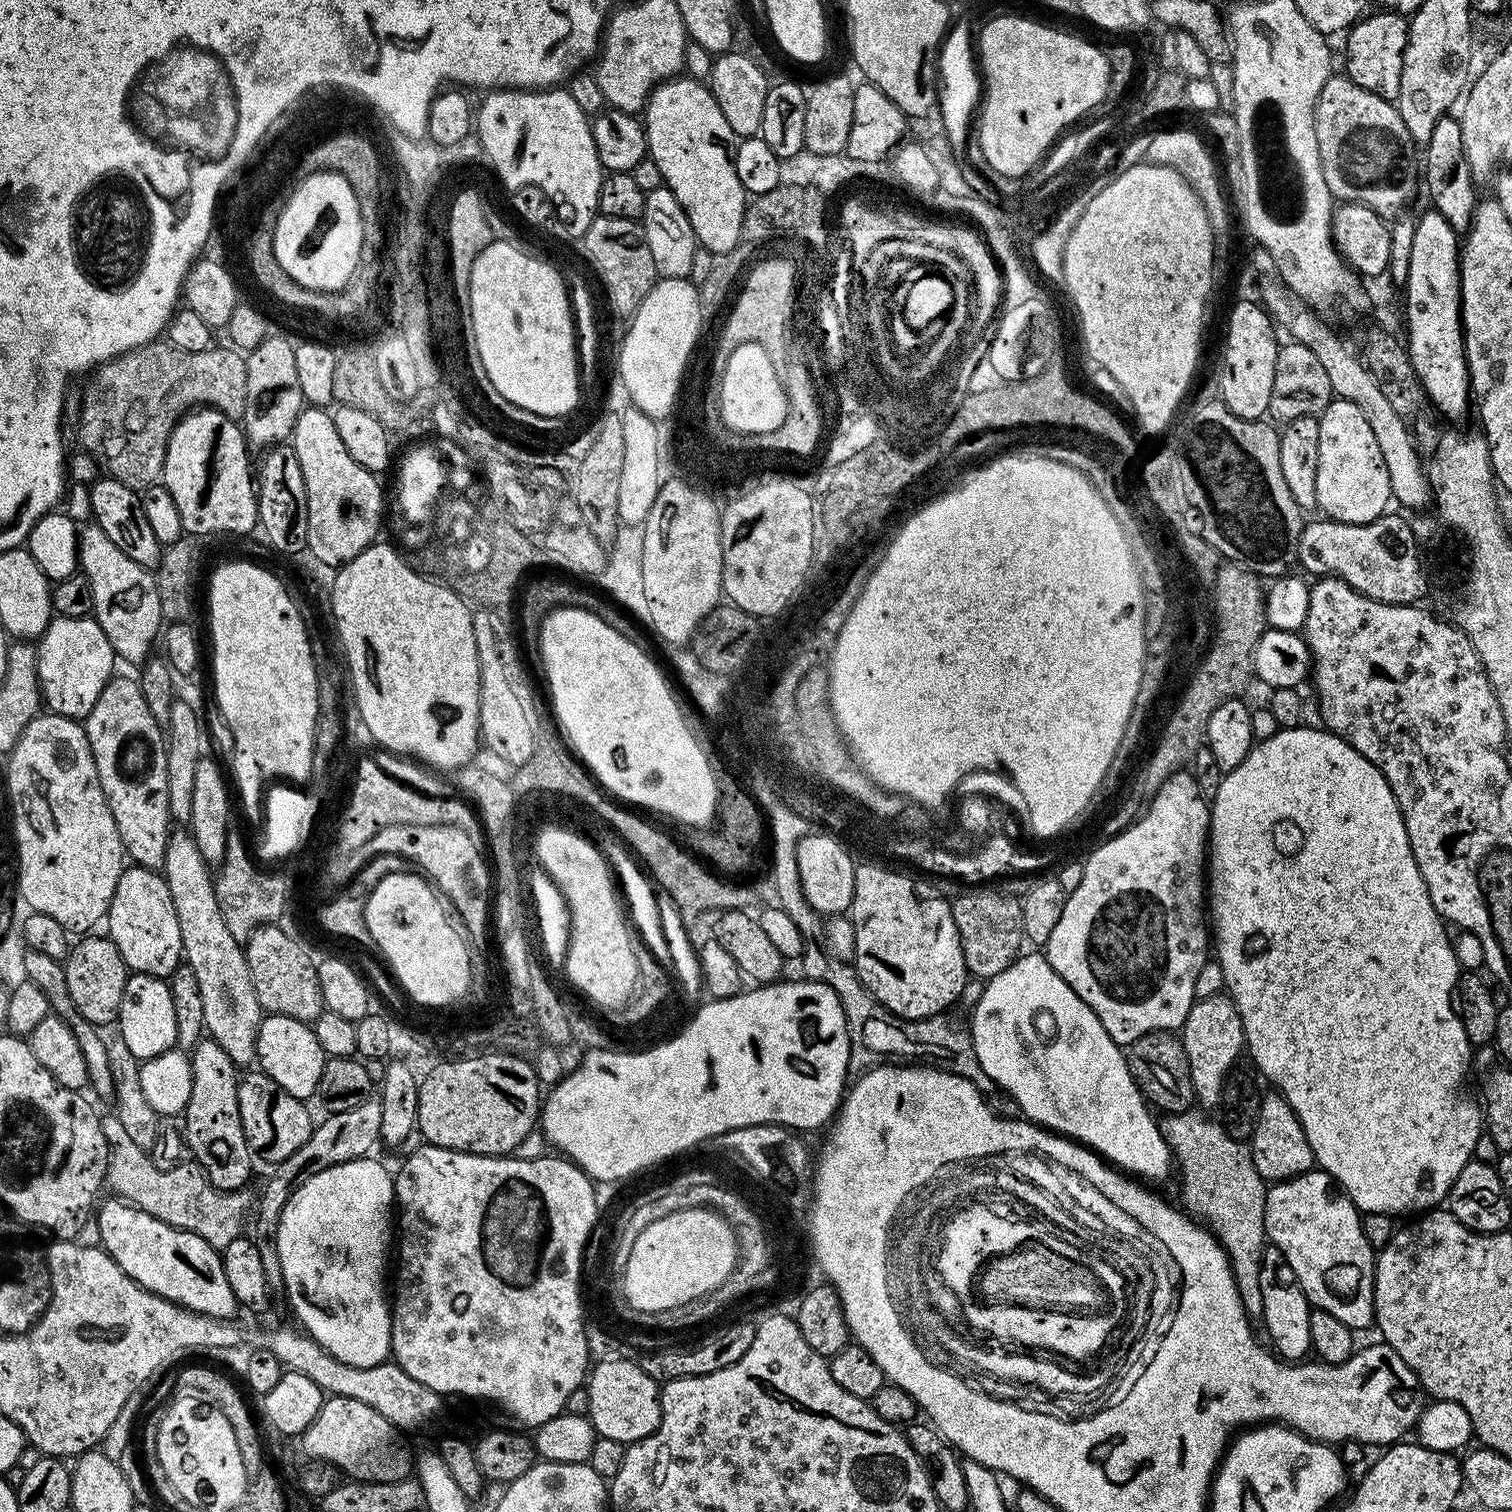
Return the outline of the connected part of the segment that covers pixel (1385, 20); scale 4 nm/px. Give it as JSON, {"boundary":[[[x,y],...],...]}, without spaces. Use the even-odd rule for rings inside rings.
{"boundary":[[[1376,10],[1347,29],[1346,75],[1362,90],[1378,94],[1383,100],[1395,101],[1401,85],[1403,55],[1406,54],[1409,17],[1399,12]],[[1373,15],[1373,16],[1372,16]]]}

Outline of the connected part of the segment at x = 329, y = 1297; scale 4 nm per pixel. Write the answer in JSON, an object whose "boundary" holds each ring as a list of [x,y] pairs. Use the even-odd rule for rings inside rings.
{"boundary":[[[365,1158],[335,1164],[314,1174],[314,1178],[310,1178],[310,1182],[302,1182],[302,1186],[298,1186],[298,1190],[294,1190],[294,1194],[290,1194],[290,1198],[280,1214],[278,1234],[276,1235],[278,1262],[282,1262],[282,1278],[286,1297],[288,1296],[297,1318],[300,1319],[299,1327],[312,1339],[317,1340],[334,1358],[359,1368],[385,1363],[392,1350],[392,1310],[389,1293],[387,1291],[384,1293],[384,1275],[388,1272],[388,1243],[391,1240],[393,1243],[394,1240],[394,1176],[391,1171],[388,1173],[378,1161],[372,1159]]]}

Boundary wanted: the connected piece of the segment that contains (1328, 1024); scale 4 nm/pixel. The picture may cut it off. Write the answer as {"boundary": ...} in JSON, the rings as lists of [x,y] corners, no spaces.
{"boundary":[[[1301,726],[1301,727],[1298,727],[1298,728],[1281,728],[1281,729],[1280,729],[1280,731],[1278,731],[1278,732],[1276,732],[1276,733],[1275,733],[1275,734],[1274,734],[1274,738],[1266,738],[1266,739],[1265,739],[1265,740],[1262,740],[1262,741],[1259,741],[1259,743],[1257,743],[1257,744],[1256,744],[1256,745],[1255,745],[1255,746],[1254,746],[1254,747],[1253,747],[1253,748],[1252,748],[1252,749],[1251,749],[1251,750],[1250,750],[1250,754],[1249,754],[1249,755],[1248,755],[1248,757],[1247,757],[1247,758],[1246,758],[1246,759],[1244,759],[1244,760],[1243,760],[1243,761],[1242,761],[1242,762],[1241,762],[1241,764],[1239,764],[1239,766],[1237,766],[1237,767],[1236,767],[1236,768],[1235,768],[1235,769],[1234,769],[1234,770],[1233,770],[1233,771],[1232,771],[1232,772],[1229,772],[1229,773],[1227,773],[1227,775],[1225,775],[1225,776],[1224,776],[1224,777],[1223,777],[1223,779],[1221,779],[1221,781],[1220,781],[1220,785],[1219,785],[1219,786],[1218,786],[1218,794],[1217,794],[1217,795],[1216,795],[1216,799],[1215,799],[1215,800],[1213,800],[1213,801],[1211,801],[1211,804],[1210,804],[1210,855],[1209,855],[1209,856],[1208,856],[1208,857],[1207,857],[1207,860],[1206,860],[1206,892],[1207,892],[1207,895],[1208,895],[1208,896],[1209,896],[1209,897],[1210,897],[1210,932],[1211,932],[1211,935],[1212,935],[1212,936],[1213,936],[1213,937],[1214,937],[1214,958],[1215,958],[1215,959],[1216,959],[1216,961],[1217,961],[1217,962],[1218,962],[1218,963],[1220,963],[1220,965],[1221,965],[1221,966],[1222,966],[1222,974],[1223,974],[1223,975],[1224,975],[1224,987],[1225,987],[1225,989],[1226,989],[1226,992],[1227,992],[1227,995],[1228,995],[1228,996],[1229,996],[1229,997],[1230,997],[1230,999],[1232,999],[1232,1000],[1233,1000],[1233,1002],[1234,1002],[1234,1003],[1236,1003],[1236,1009],[1237,1009],[1237,1010],[1238,1010],[1238,1014],[1239,1014],[1239,1015],[1240,1015],[1240,1017],[1241,1017],[1241,1018],[1242,1018],[1242,1026],[1243,1026],[1243,1027],[1244,1027],[1244,1042],[1245,1042],[1245,1045],[1246,1045],[1246,1052],[1247,1052],[1247,1055],[1249,1055],[1249,1054],[1250,1054],[1250,1055],[1252,1055],[1252,1060],[1253,1060],[1253,1062],[1254,1062],[1254,1063],[1256,1063],[1256,1068],[1257,1068],[1257,1070],[1258,1070],[1258,1071],[1260,1071],[1260,1072],[1261,1072],[1261,1074],[1262,1074],[1262,1075],[1264,1075],[1264,1076],[1265,1076],[1265,1078],[1266,1078],[1266,1079],[1268,1079],[1268,1080],[1269,1080],[1269,1082],[1270,1082],[1270,1083],[1272,1083],[1272,1084],[1273,1084],[1273,1086],[1274,1086],[1274,1087],[1276,1087],[1276,1088],[1273,1088],[1273,1089],[1276,1089],[1276,1090],[1278,1090],[1278,1092],[1279,1092],[1279,1095],[1281,1095],[1281,1096],[1283,1096],[1283,1097],[1284,1097],[1284,1099],[1285,1099],[1285,1100],[1287,1100],[1287,1102],[1288,1102],[1288,1104],[1289,1104],[1289,1106],[1290,1106],[1290,1107],[1291,1107],[1291,1108],[1292,1108],[1292,1109],[1293,1109],[1293,1110],[1294,1110],[1294,1114],[1295,1114],[1295,1115],[1296,1115],[1296,1116],[1297,1116],[1297,1117],[1298,1117],[1298,1118],[1299,1118],[1299,1119],[1300,1119],[1300,1125],[1301,1125],[1301,1126],[1302,1126],[1302,1130],[1303,1130],[1303,1131],[1304,1131],[1304,1133],[1305,1133],[1305,1134],[1306,1134],[1306,1142],[1310,1142],[1310,1150],[1311,1150],[1311,1151],[1312,1151],[1312,1159],[1313,1159],[1313,1161],[1315,1161],[1315,1163],[1316,1163],[1316,1164],[1317,1164],[1317,1165],[1319,1165],[1319,1167],[1320,1167],[1320,1168],[1321,1168],[1321,1169],[1323,1169],[1323,1171],[1325,1171],[1325,1172],[1327,1172],[1327,1173],[1328,1173],[1328,1175],[1329,1175],[1329,1177],[1331,1177],[1331,1179],[1332,1179],[1332,1180],[1333,1180],[1333,1181],[1335,1181],[1335,1183],[1336,1183],[1336,1180],[1337,1180],[1337,1182],[1338,1182],[1338,1183],[1340,1183],[1340,1184],[1341,1184],[1341,1186],[1342,1186],[1342,1187],[1344,1187],[1344,1188],[1345,1188],[1345,1189],[1344,1189],[1344,1188],[1341,1188],[1341,1189],[1343,1189],[1343,1191],[1344,1191],[1344,1192],[1345,1192],[1345,1193],[1346,1193],[1346,1195],[1347,1195],[1347,1197],[1348,1197],[1348,1199],[1349,1199],[1349,1200],[1351,1200],[1351,1201],[1352,1201],[1352,1203],[1353,1203],[1353,1204],[1355,1204],[1355,1205],[1356,1205],[1356,1207],[1357,1207],[1357,1208],[1359,1208],[1359,1209],[1360,1209],[1360,1211],[1361,1211],[1361,1213],[1365,1213],[1365,1212],[1384,1212],[1384,1213],[1386,1213],[1386,1215],[1387,1215],[1387,1216],[1391,1216],[1391,1217],[1393,1217],[1393,1218],[1396,1218],[1396,1217],[1399,1217],[1399,1216],[1398,1216],[1398,1214],[1399,1214],[1399,1212],[1416,1212],[1416,1213],[1412,1213],[1412,1214],[1420,1214],[1420,1213],[1423,1213],[1423,1212],[1424,1212],[1424,1211],[1425,1211],[1425,1210],[1432,1210],[1432,1209],[1435,1209],[1435,1208],[1436,1208],[1436,1207],[1437,1207],[1437,1205],[1439,1205],[1439,1204],[1436,1204],[1436,1203],[1438,1203],[1438,1202],[1439,1202],[1439,1200],[1440,1200],[1440,1203],[1441,1203],[1441,1201],[1443,1201],[1443,1200],[1444,1200],[1444,1199],[1445,1199],[1445,1197],[1447,1197],[1447,1194],[1448,1194],[1448,1192],[1449,1192],[1449,1190],[1451,1190],[1451,1188],[1452,1188],[1452,1183],[1453,1183],[1453,1182],[1454,1182],[1454,1178],[1458,1178],[1458,1174],[1459,1174],[1459,1173],[1460,1173],[1460,1171],[1461,1171],[1461,1170],[1462,1170],[1462,1166],[1466,1166],[1466,1165],[1467,1165],[1467,1164],[1468,1164],[1468,1162],[1469,1162],[1469,1160],[1471,1160],[1471,1159],[1473,1159],[1473,1156],[1474,1156],[1474,1153],[1475,1153],[1475,1152],[1476,1152],[1476,1151],[1477,1151],[1477,1146],[1476,1146],[1476,1143],[1477,1143],[1477,1142],[1478,1142],[1478,1138],[1479,1138],[1479,1137],[1480,1137],[1480,1136],[1481,1136],[1481,1133],[1482,1133],[1482,1108],[1481,1108],[1481,1105],[1480,1105],[1480,1104],[1479,1104],[1479,1103],[1477,1103],[1477,1101],[1476,1101],[1476,1104],[1475,1104],[1475,1102],[1474,1102],[1474,1101],[1472,1101],[1472,1100],[1471,1100],[1471,1098],[1470,1098],[1470,1092],[1469,1092],[1469,1090],[1468,1090],[1468,1089],[1467,1089],[1467,1088],[1466,1088],[1466,1087],[1465,1087],[1465,1086],[1464,1086],[1464,1079],[1466,1079],[1466,1078],[1467,1078],[1467,1076],[1468,1076],[1468,1063],[1470,1063],[1470,1062],[1471,1062],[1471,1060],[1472,1060],[1472,1051],[1474,1051],[1474,1048],[1473,1048],[1473,1045],[1472,1045],[1472,1044],[1470,1044],[1470,1043],[1469,1043],[1469,1041],[1468,1041],[1468,1038],[1467,1038],[1467,1036],[1466,1036],[1466,1032],[1465,1032],[1465,1031],[1464,1031],[1464,1029],[1463,1029],[1463,1026],[1462,1026],[1462,1022],[1461,1022],[1461,1021],[1460,1021],[1460,1018],[1459,1018],[1459,1015],[1458,1015],[1458,1013],[1457,1013],[1457,1009],[1456,1009],[1456,1008],[1455,1008],[1455,1007],[1454,1007],[1454,989],[1455,989],[1455,988],[1456,988],[1456,987],[1457,987],[1457,981],[1458,981],[1458,965],[1457,965],[1457,963],[1456,963],[1456,950],[1455,950],[1455,947],[1454,947],[1454,944],[1453,944],[1453,941],[1452,941],[1452,940],[1451,940],[1451,939],[1450,939],[1450,936],[1449,936],[1449,940],[1448,940],[1448,936],[1447,936],[1447,934],[1446,934],[1446,933],[1444,933],[1444,928],[1445,928],[1445,929],[1446,929],[1446,924],[1445,924],[1445,921],[1443,921],[1443,920],[1441,920],[1441,918],[1440,918],[1440,915],[1439,915],[1439,914],[1438,914],[1438,913],[1436,913],[1436,911],[1435,911],[1435,910],[1434,910],[1434,902],[1430,902],[1430,894],[1429,894],[1429,893],[1428,893],[1428,891],[1427,891],[1427,890],[1426,890],[1426,882],[1422,882],[1422,874],[1421,874],[1421,873],[1420,873],[1420,871],[1419,871],[1419,870],[1418,870],[1418,862],[1414,862],[1414,854],[1413,854],[1413,853],[1412,853],[1412,851],[1411,851],[1411,850],[1410,850],[1410,838],[1409,838],[1409,837],[1408,837],[1408,835],[1407,835],[1407,834],[1406,834],[1406,826],[1405,826],[1405,825],[1404,825],[1404,823],[1403,823],[1403,822],[1402,822],[1402,814],[1401,814],[1401,813],[1400,813],[1400,807],[1399,807],[1399,806],[1398,806],[1398,802],[1397,802],[1397,801],[1396,801],[1396,799],[1395,799],[1395,798],[1394,798],[1394,794],[1393,794],[1393,793],[1392,793],[1392,791],[1391,791],[1391,790],[1390,790],[1390,786],[1389,786],[1389,785],[1388,785],[1388,783],[1387,783],[1387,782],[1386,782],[1386,778],[1385,778],[1385,777],[1384,777],[1384,775],[1383,775],[1383,774],[1382,774],[1382,770],[1378,770],[1378,766],[1374,766],[1374,765],[1373,765],[1373,764],[1372,764],[1372,763],[1371,763],[1371,762],[1370,762],[1370,761],[1369,761],[1369,760],[1367,760],[1367,759],[1366,759],[1366,758],[1362,758],[1362,754],[1358,754],[1358,750],[1354,750],[1354,746],[1350,746],[1350,745],[1349,745],[1349,744],[1347,744],[1347,743],[1346,743],[1346,741],[1345,741],[1345,740],[1343,740],[1343,739],[1342,739],[1342,738],[1338,738],[1338,737],[1337,737],[1337,736],[1335,736],[1335,735],[1334,735],[1334,734],[1333,734],[1333,733],[1332,733],[1332,732],[1329,732],[1329,731],[1327,731],[1327,730],[1325,730],[1325,729],[1324,729],[1324,728],[1323,728],[1323,727],[1320,727],[1320,726],[1317,726],[1317,728],[1308,728],[1308,727],[1309,727],[1309,726]]]}

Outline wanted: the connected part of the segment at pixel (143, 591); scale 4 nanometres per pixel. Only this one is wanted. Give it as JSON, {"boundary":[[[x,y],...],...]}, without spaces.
{"boundary":[[[95,522],[81,527],[79,571],[90,582],[90,590],[94,594],[92,616],[102,626],[102,634],[110,642],[117,657],[121,661],[129,660],[137,666],[143,665],[153,655],[152,643],[157,643],[162,632],[162,617],[160,614],[160,599],[155,575],[149,569],[138,566],[131,560]]]}

